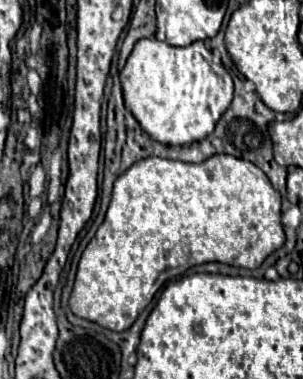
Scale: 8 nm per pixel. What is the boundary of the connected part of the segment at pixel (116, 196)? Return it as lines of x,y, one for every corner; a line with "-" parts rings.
212,155
202,163
182,163
162,157
140,159
114,183
106,219
80,257
70,309
74,315
106,329
126,331
156,291
166,281
184,275
190,267
218,261
258,269
268,255
286,243
280,217
280,193
272,187
266,173
246,159
232,155

